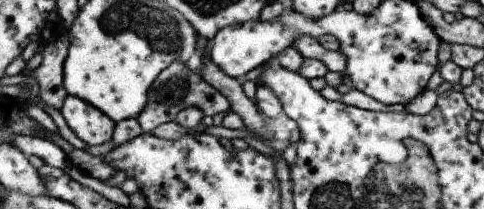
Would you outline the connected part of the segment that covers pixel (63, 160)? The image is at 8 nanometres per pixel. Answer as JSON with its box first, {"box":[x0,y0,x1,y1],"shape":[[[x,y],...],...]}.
{"box":[16,135,69,169],"shape":[[[19,135],[16,138],[16,146],[27,156],[35,155],[39,157],[45,165],[49,165],[50,167],[63,169],[69,165],[67,154],[47,139]]]}

